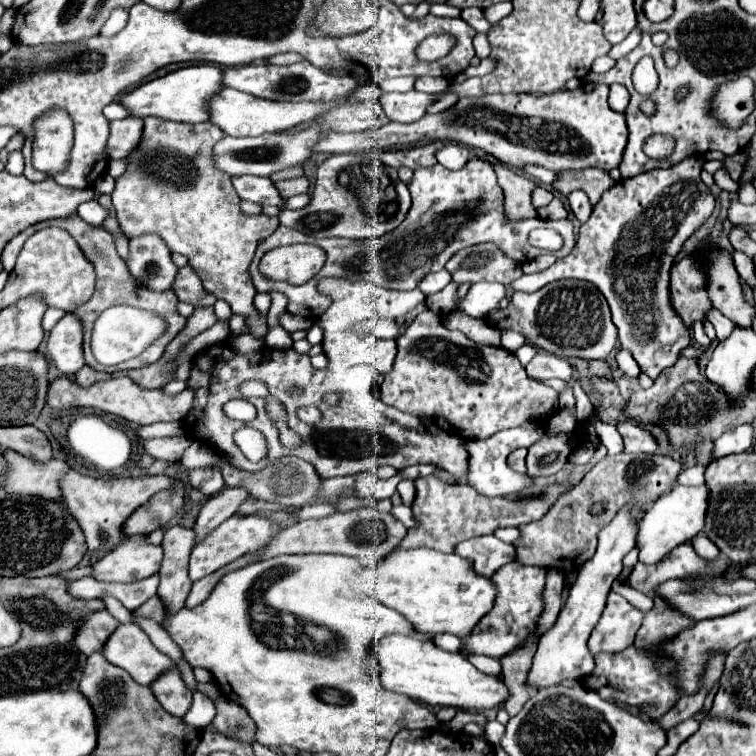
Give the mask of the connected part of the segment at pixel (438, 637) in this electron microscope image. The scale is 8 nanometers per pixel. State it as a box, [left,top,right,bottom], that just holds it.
[433,633,462,652]

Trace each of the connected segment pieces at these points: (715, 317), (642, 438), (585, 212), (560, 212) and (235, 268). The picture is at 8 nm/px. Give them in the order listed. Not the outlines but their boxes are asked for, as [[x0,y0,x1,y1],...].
[[705,308,733,340],[617,422,657,454],[567,190,591,222],[537,198,568,220],[113,120,279,338]]

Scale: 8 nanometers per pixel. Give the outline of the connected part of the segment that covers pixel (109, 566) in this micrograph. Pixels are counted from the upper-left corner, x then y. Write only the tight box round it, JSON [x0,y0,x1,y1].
[93,536,163,584]

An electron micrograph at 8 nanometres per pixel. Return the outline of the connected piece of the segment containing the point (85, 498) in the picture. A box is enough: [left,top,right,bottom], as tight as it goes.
[61,468,187,552]

